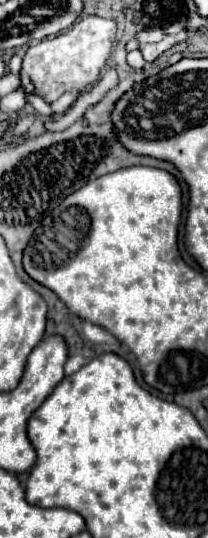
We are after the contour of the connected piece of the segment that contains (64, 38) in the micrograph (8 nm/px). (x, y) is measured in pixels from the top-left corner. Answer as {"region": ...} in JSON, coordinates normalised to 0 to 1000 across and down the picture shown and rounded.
{"region":[[[389,32],[332,58],[207,72],[130,91],[111,102],[111,128],[101,128],[101,162],[120,173],[159,173],[207,180],[226,191],[255,191],[303,173],[332,169],[399,169],[476,151],[476,136],[495,132],[524,99],[553,87],[563,43],[543,35],[495,32]]]}

